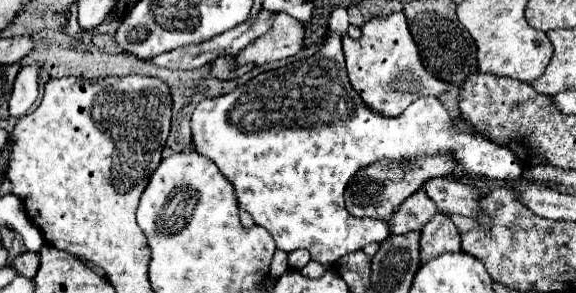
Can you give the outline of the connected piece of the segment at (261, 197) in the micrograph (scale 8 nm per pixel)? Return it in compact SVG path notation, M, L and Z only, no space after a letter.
M327 30L325 42L313 56L263 72L225 96L203 100L203 104L199 104L193 112L191 130L197 152L217 164L223 176L233 184L239 208L249 212L255 224L271 232L275 246L283 252L305 248L309 250L311 260L321 262L325 268L331 268L345 254L357 252L371 242L383 242L391 234L389 224L383 224L381 220L359 220L345 210L343 190L351 176L367 164L383 158L411 160L419 154L451 152L457 164L461 164L473 178L485 176L515 180L523 172L517 156L509 148L457 132L451 116L433 96L415 100L397 118L373 114L363 100L359 100L357 92L353 92L347 80L341 36L331 30Z

